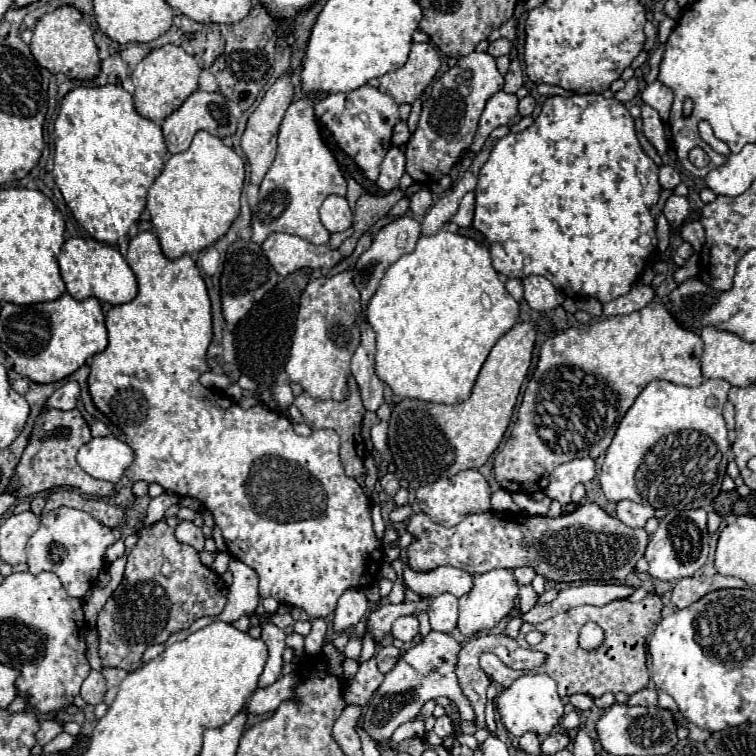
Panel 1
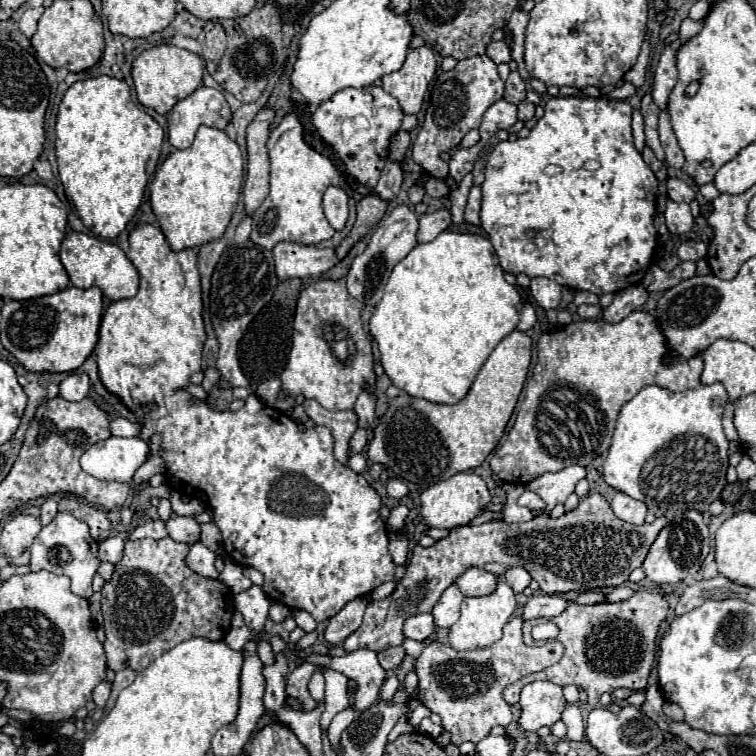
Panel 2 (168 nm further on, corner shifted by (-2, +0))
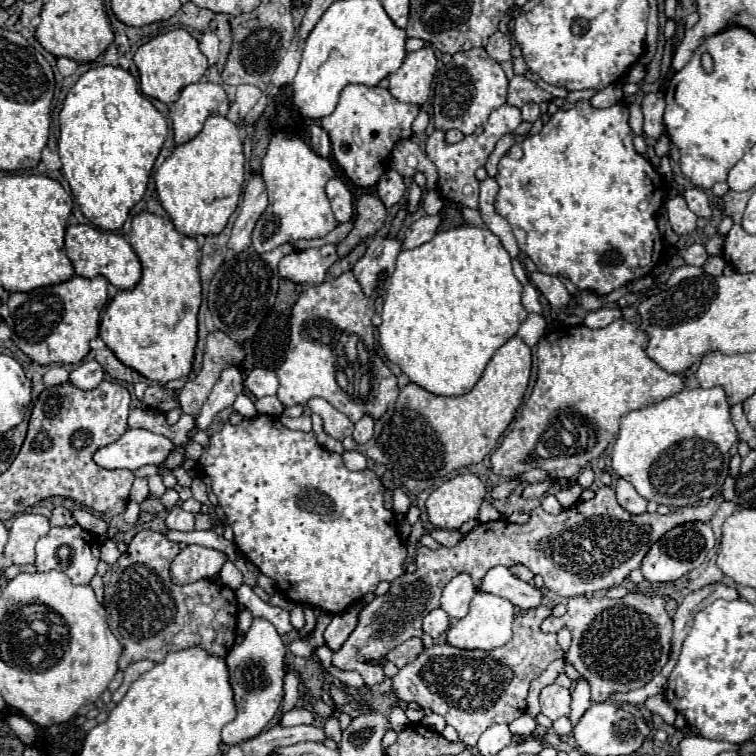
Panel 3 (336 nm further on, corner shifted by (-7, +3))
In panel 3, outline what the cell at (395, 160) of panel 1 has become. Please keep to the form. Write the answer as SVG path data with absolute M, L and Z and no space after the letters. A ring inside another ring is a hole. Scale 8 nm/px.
M388 170L388 172L380 178L376 190L378 190L378 198L384 202L384 206L390 208L390 206L394 206L396 202L400 202L400 198L402 198L402 194L404 194L406 188L404 188L402 176L400 176L396 170Z

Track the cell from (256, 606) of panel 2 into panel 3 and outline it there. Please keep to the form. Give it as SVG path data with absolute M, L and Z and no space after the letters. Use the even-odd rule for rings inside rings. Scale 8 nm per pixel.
M254 618L248 634L240 644L234 644L226 656L226 666L230 672L230 684L234 690L234 704L236 704L236 718L234 722L226 724L222 730L222 742L232 746L244 740L258 736L268 722L274 718L276 710L284 698L284 662L286 646L276 632L276 628L262 618Z

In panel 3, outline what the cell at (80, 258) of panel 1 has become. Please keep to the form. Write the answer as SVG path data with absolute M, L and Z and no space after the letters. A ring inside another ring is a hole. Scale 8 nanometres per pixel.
M76 224L66 228L66 254L74 264L74 270L78 276L84 278L96 278L106 276L110 284L114 284L118 290L130 290L138 284L142 276L142 266L136 256L136 252L130 248L124 236L116 232L106 232L88 224Z

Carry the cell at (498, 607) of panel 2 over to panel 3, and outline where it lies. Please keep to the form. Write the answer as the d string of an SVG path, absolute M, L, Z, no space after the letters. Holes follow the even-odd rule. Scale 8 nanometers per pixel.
M476 594L470 602L470 612L456 620L446 632L446 644L464 648L464 650L494 650L506 644L512 636L512 620L514 620L514 604L510 600L494 596L494 594Z

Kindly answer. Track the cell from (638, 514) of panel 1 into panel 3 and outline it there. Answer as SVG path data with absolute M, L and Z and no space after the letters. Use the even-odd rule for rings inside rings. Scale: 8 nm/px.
M618 478L618 486L616 486L616 496L618 496L618 504L628 510L630 514L642 514L646 512L646 500L634 490L634 486L622 478Z

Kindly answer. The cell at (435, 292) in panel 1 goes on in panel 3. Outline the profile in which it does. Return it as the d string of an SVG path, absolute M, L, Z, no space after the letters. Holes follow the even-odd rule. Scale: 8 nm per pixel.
M462 226L438 232L430 242L400 252L380 314L382 324L378 326L378 342L388 360L398 364L410 382L438 396L460 396L472 390L494 352L516 336L520 324L528 318L520 296L522 284L512 272L512 258L498 236L488 228Z

